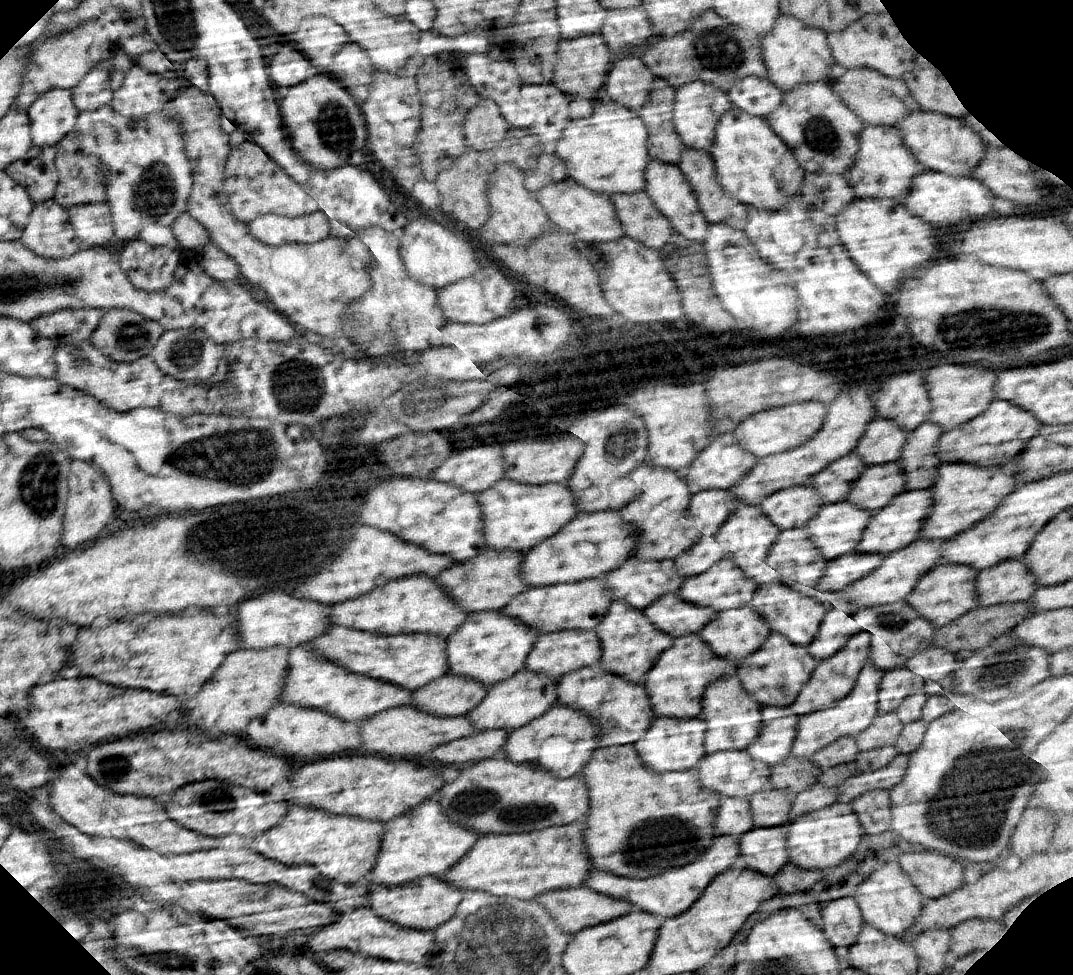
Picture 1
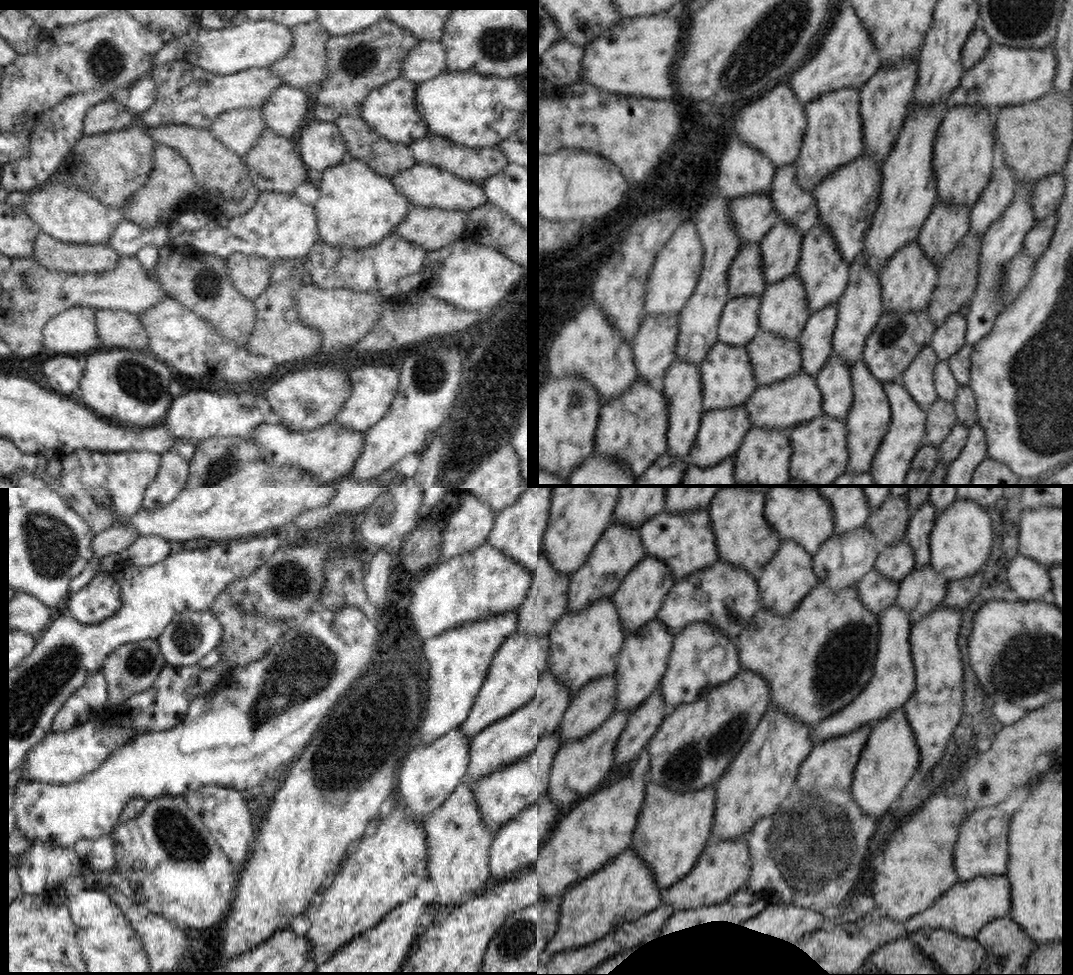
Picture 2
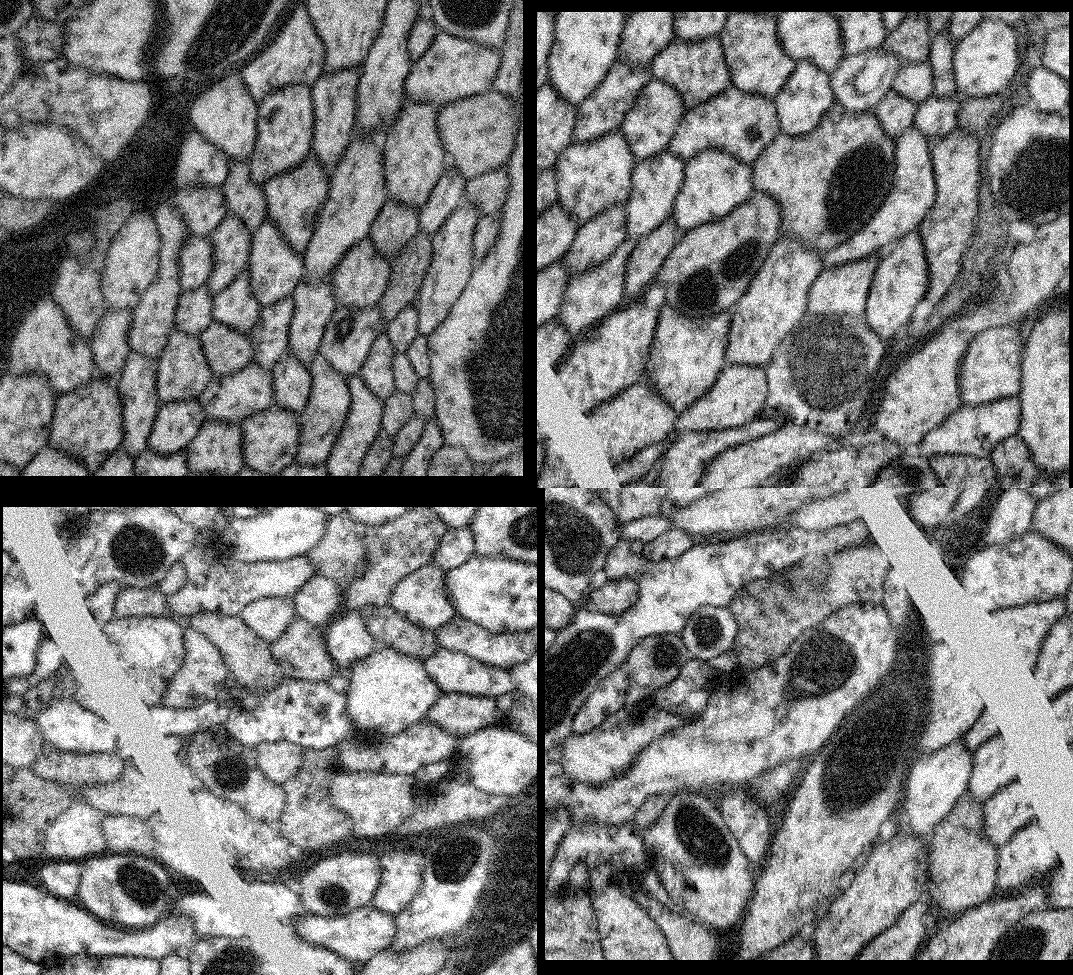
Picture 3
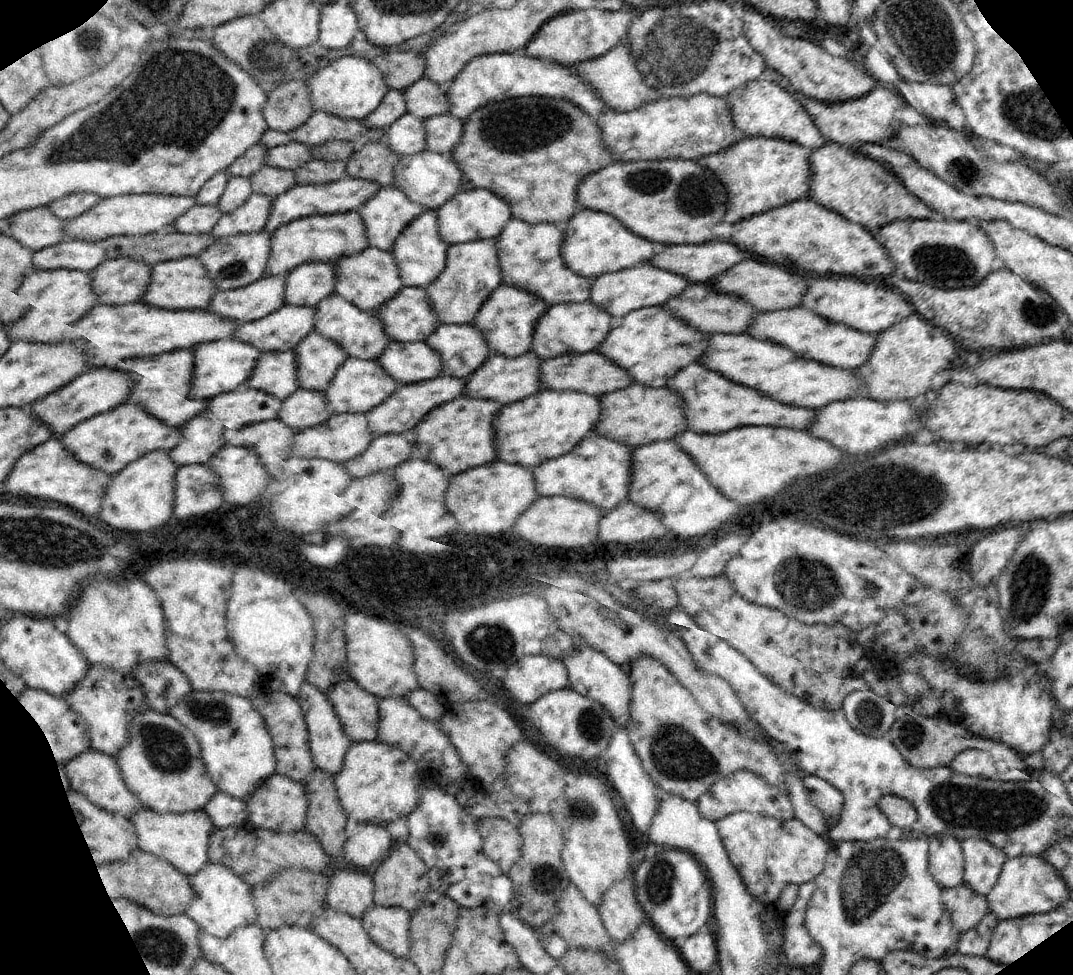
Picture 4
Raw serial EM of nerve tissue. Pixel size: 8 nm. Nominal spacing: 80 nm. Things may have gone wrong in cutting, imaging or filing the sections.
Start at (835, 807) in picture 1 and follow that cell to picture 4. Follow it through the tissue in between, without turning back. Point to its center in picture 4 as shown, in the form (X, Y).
(353, 86)

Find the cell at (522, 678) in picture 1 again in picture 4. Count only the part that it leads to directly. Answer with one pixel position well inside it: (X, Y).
(641, 285)

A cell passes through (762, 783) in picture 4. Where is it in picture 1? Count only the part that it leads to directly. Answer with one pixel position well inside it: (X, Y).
(270, 229)

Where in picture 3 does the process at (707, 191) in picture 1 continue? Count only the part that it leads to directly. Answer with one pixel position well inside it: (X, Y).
(503, 650)

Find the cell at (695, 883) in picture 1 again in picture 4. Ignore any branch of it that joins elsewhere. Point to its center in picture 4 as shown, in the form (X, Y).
(488, 77)

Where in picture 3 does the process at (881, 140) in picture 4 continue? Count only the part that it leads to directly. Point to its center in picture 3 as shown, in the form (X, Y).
(686, 459)

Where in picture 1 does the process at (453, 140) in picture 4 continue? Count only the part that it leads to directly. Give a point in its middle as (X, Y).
(734, 819)

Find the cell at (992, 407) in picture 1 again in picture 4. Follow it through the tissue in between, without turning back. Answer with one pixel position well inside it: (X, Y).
(111, 441)

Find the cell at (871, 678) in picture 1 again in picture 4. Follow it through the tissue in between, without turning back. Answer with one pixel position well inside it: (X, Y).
(347, 193)

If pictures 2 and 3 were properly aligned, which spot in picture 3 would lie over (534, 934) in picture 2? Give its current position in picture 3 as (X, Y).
(1047, 936)

